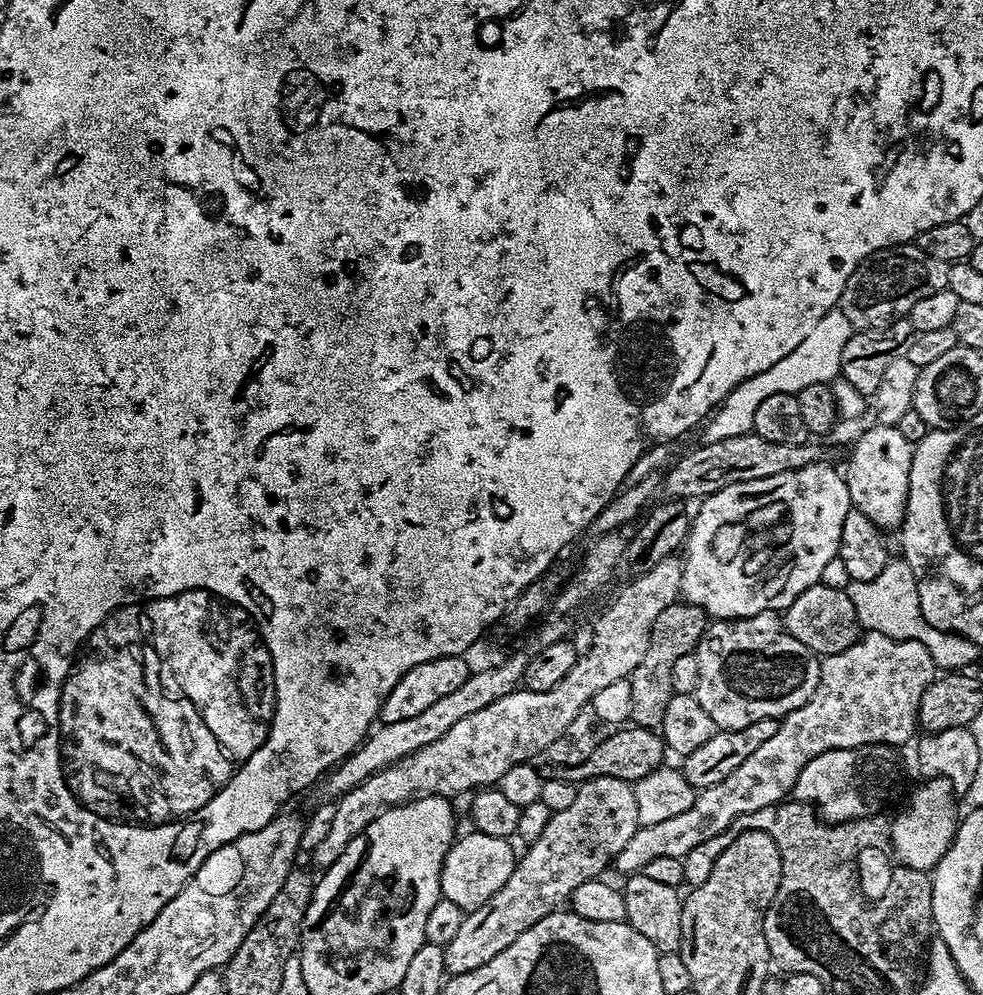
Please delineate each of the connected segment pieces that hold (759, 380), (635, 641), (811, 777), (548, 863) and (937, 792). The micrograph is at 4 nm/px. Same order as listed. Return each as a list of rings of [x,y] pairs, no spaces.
[[[839,308],[828,311],[818,320],[818,325],[810,330],[805,341],[801,345],[796,346],[781,362],[776,362],[774,366],[770,366],[769,370],[764,370],[762,374],[756,374],[754,378],[748,378],[740,383],[731,391],[731,393],[723,400],[719,408],[713,412],[709,420],[703,425],[705,443],[722,441],[723,438],[738,437],[744,433],[752,431],[754,413],[758,410],[759,403],[765,398],[770,398],[773,394],[790,393],[796,395],[807,386],[831,383],[832,378],[836,378],[840,373],[842,351],[845,350],[846,342],[853,334],[852,323],[846,318],[843,311]]]
[[[671,555],[647,572],[639,573],[636,576],[637,580],[630,581],[617,594],[616,601],[597,618],[596,622],[594,621],[593,646],[586,654],[577,656],[574,666],[570,666],[570,674],[566,674],[562,682],[550,686],[550,690],[530,690],[523,686],[518,687],[516,691],[506,694],[505,697],[490,702],[490,706],[485,706],[482,710],[477,710],[474,714],[469,714],[466,718],[454,723],[454,726],[450,727],[442,738],[438,738],[438,742],[430,742],[430,746],[422,746],[422,750],[402,758],[400,763],[392,765],[391,768],[383,768],[382,771],[366,778],[366,782],[354,786],[354,790],[350,790],[345,796],[339,797],[335,801],[334,823],[330,826],[326,838],[322,838],[322,842],[318,842],[318,846],[311,852],[310,860],[320,864],[321,869],[328,868],[342,854],[342,850],[346,850],[346,846],[350,846],[350,842],[354,842],[354,838],[358,838],[358,834],[362,834],[366,826],[370,826],[370,822],[378,818],[378,814],[393,808],[396,804],[406,804],[410,800],[415,800],[417,796],[437,794],[452,798],[455,797],[455,792],[469,791],[468,793],[471,793],[473,790],[496,786],[499,785],[502,774],[506,774],[506,770],[519,764],[535,761],[535,756],[543,757],[547,753],[550,742],[554,742],[554,738],[562,738],[566,726],[570,726],[570,722],[578,718],[583,708],[591,705],[594,694],[598,694],[598,690],[603,690],[619,680],[629,679],[635,667],[638,666],[638,662],[645,655],[655,618],[662,613],[664,607],[675,603],[680,596],[683,569],[683,563],[675,555]]]
[[[863,744],[857,748],[830,750],[826,754],[818,754],[798,774],[798,782],[792,787],[791,795],[801,804],[811,804],[821,820],[829,824],[841,824],[847,820],[857,820],[867,816],[883,813],[884,803],[900,776],[900,756],[891,744]]]
[[[590,778],[583,781],[576,789],[574,802],[566,810],[553,812],[542,834],[538,834],[536,841],[523,849],[525,852],[522,852],[517,859],[510,878],[506,878],[503,886],[481,908],[476,908],[465,915],[458,934],[444,945],[445,973],[448,976],[466,974],[470,970],[478,970],[478,966],[502,954],[502,950],[506,950],[506,946],[510,946],[510,942],[514,942],[518,934],[534,926],[534,922],[557,911],[563,905],[560,903],[563,900],[565,903],[571,897],[572,891],[582,886],[582,882],[597,879],[603,873],[600,871],[615,861],[616,856],[626,846],[626,842],[634,838],[639,827],[641,822],[638,818],[638,798],[635,787],[629,781],[622,778]]]
[[[931,777],[928,786],[920,787],[908,806],[892,823],[892,852],[901,864],[910,869],[930,872],[952,844],[959,827],[960,813],[956,808],[956,793],[948,779]]]

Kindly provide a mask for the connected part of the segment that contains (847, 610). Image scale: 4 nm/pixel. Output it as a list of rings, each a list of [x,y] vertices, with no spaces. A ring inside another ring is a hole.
[[[821,583],[802,590],[802,594],[798,594],[798,598],[794,598],[792,605],[783,613],[782,619],[789,634],[798,638],[798,642],[802,642],[802,646],[806,646],[820,658],[838,654],[842,650],[846,650],[846,646],[854,646],[854,642],[859,640],[862,635],[858,614],[854,610],[854,602],[850,602],[847,591],[843,588],[831,588]]]

